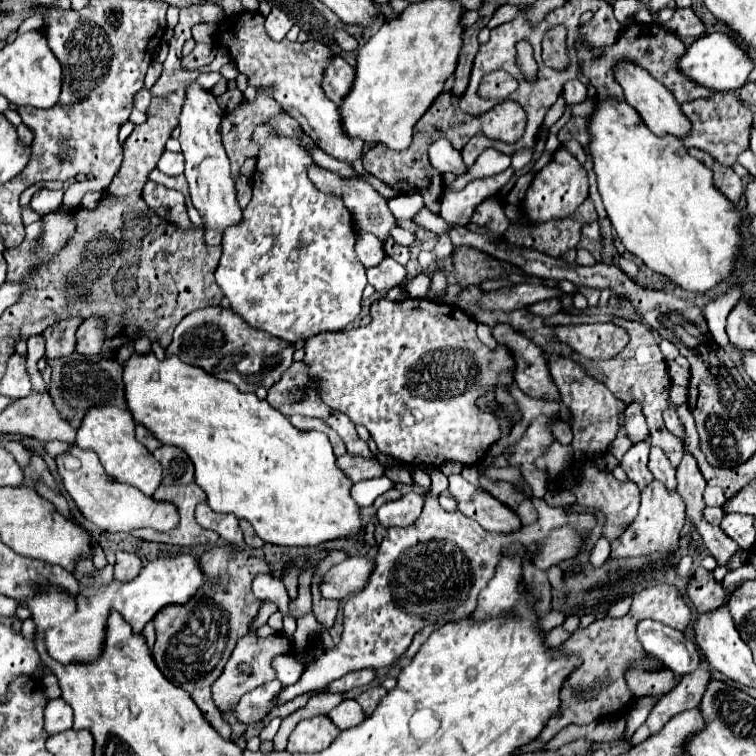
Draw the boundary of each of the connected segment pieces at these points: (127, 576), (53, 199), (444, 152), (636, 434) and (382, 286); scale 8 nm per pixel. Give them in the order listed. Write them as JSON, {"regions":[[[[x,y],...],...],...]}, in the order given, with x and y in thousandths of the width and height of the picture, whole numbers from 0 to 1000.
{"regions":[[[[155,730],[155,743],[152,743],[152,765],[160,770],[171,770],[176,767],[184,754],[187,754],[187,741],[181,733],[171,733],[171,730]]],[[[52,251],[44,265],[41,265],[41,275],[52,283],[57,283],[57,278],[73,278],[78,270],[83,267],[83,251],[70,254],[70,251]]],[[[589,183],[570,190],[567,212],[581,228],[597,228],[602,233],[610,233],[618,228],[618,220],[610,212],[610,201],[604,201],[597,193],[597,188],[591,188]]],[[[835,532],[829,537],[829,542],[827,542],[827,566],[829,566],[829,571],[832,571],[832,577],[835,577],[837,585],[848,585],[848,582],[858,579],[856,558],[851,553],[845,532]]],[[[507,341],[501,352],[485,354],[485,370],[499,384],[517,384],[522,378],[530,378],[536,373],[536,352],[525,349],[520,341]]]]}

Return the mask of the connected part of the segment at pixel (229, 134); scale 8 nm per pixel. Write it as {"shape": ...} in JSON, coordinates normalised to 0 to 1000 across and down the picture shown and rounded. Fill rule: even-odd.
{"shape":[[[340,124],[340,132],[335,138],[313,140],[313,143],[303,146],[295,153],[292,180],[295,180],[295,190],[298,190],[298,198],[300,198],[300,206],[306,212],[306,230],[308,230],[308,235],[316,233],[316,222],[324,214],[324,209],[337,206],[337,188],[332,188],[332,177],[335,177],[337,167],[345,167],[348,161],[358,161],[358,167],[364,167],[364,177],[374,177],[380,183],[396,183],[401,177],[398,167],[382,151],[377,151],[372,146],[372,140],[366,140],[361,135],[361,130],[356,130],[353,124]]]}

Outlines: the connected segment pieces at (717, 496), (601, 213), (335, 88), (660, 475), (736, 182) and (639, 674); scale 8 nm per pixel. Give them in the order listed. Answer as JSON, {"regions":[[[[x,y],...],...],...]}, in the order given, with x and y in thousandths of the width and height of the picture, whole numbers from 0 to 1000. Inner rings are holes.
{"regions":[[[[933,646],[933,667],[935,669],[956,669],[959,667],[959,653],[951,646]]],[[[784,225],[776,228],[778,242],[779,242],[779,262],[784,267],[788,280],[794,288],[803,286],[799,271],[796,269],[795,259],[791,254],[788,230]]],[[[440,71],[438,82],[433,85],[433,93],[427,98],[427,119],[435,132],[443,138],[451,138],[456,124],[464,119],[470,106],[470,90],[459,85],[451,74]]],[[[861,590],[861,601],[858,601],[858,622],[864,624],[864,630],[869,635],[874,635],[885,648],[893,648],[896,635],[893,635],[893,619],[888,616],[888,611],[880,606],[877,595],[872,595],[872,590]]],[[[946,217],[940,225],[943,225],[943,238],[946,238],[948,251],[954,251],[970,270],[975,270],[980,262],[980,254],[983,254],[980,235],[970,228],[967,220]]],[[[835,886],[827,892],[827,897],[832,899],[832,910],[837,913],[837,918],[843,923],[848,921],[874,921],[888,915],[896,907],[898,894],[890,892],[888,886],[874,886],[874,889],[851,889],[851,886]]]]}

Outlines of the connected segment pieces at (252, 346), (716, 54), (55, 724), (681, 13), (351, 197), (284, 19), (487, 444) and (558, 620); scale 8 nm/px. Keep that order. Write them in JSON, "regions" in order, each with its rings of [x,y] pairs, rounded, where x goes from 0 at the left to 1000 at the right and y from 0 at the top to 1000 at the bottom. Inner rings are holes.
{"regions":[[[[295,405],[258,410],[245,418],[231,434],[231,450],[221,460],[221,471],[231,468],[242,479],[269,487],[290,503],[311,508],[319,519],[337,519],[343,511],[358,513],[369,505],[374,492],[388,481],[388,466],[385,455],[327,431],[321,421]]],[[[943,42],[938,48],[919,53],[911,61],[906,74],[898,79],[898,90],[927,114],[943,116],[946,122],[964,122],[964,119],[980,116],[988,108],[996,93],[996,79],[991,77],[988,66],[975,58],[972,50],[967,50],[959,42]]],[[[75,923],[67,926],[60,937],[60,966],[65,971],[78,971],[86,966],[83,960],[97,960],[97,939],[89,934],[89,929],[83,929],[83,923]]],[[[909,11],[909,13],[893,13],[890,24],[880,32],[880,37],[893,42],[893,45],[898,45],[901,50],[903,48],[925,48],[925,45],[933,42],[930,29],[919,21],[919,16],[914,11]]],[[[411,220],[411,225],[406,225],[406,233],[411,235],[411,241],[433,254],[433,257],[443,257],[446,262],[454,265],[454,270],[459,272],[459,278],[464,278],[464,286],[470,288],[470,296],[472,296],[472,304],[475,307],[491,307],[496,310],[499,315],[509,317],[509,312],[515,312],[515,304],[522,299],[522,286],[515,280],[512,275],[512,265],[493,251],[493,246],[483,238],[464,238],[464,235],[456,235],[456,233],[448,233],[438,225],[430,225],[425,220]]],[[[361,11],[358,19],[353,21],[353,29],[351,29],[351,37],[353,37],[353,45],[364,53],[364,56],[372,56],[377,50],[377,45],[385,40],[388,34],[388,26],[369,11]]],[[[501,394],[491,402],[491,426],[485,431],[472,431],[472,434],[464,434],[464,437],[454,437],[454,439],[443,439],[443,442],[422,442],[422,444],[414,444],[414,447],[406,447],[403,452],[403,474],[401,479],[406,479],[406,487],[409,487],[409,500],[417,503],[422,511],[419,511],[419,519],[422,519],[422,526],[427,526],[427,532],[448,545],[456,545],[470,561],[480,561],[491,579],[496,582],[499,593],[504,601],[512,601],[512,603],[520,603],[522,608],[533,611],[536,616],[562,616],[562,619],[581,619],[583,614],[599,608],[599,611],[607,611],[607,614],[615,614],[615,616],[623,616],[623,614],[631,614],[642,601],[644,595],[660,582],[663,577],[663,569],[660,569],[660,558],[652,548],[636,542],[628,529],[642,521],[644,516],[655,516],[657,511],[665,511],[671,513],[676,505],[679,505],[679,471],[676,466],[668,460],[668,458],[657,458],[657,463],[647,463],[642,455],[634,452],[631,442],[628,442],[628,423],[610,413],[607,405],[597,405],[597,402],[583,402],[583,399],[573,399],[573,397],[565,397],[565,394],[538,394],[533,399],[517,399],[512,394]]],[[[730,807],[722,815],[714,817],[713,829],[718,836],[724,836],[737,828],[742,828],[750,813],[742,808]]]]}

